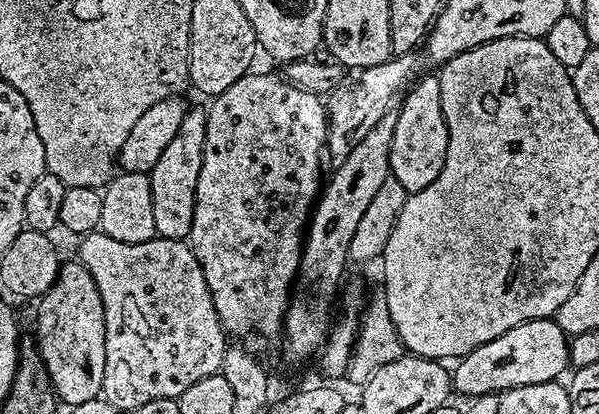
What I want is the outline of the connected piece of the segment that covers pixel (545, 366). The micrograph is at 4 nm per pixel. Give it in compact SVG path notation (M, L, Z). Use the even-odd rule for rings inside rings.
M553 318L525 320L520 326L512 326L512 330L500 334L500 338L492 338L492 342L484 342L484 346L476 346L476 350L461 357L452 368L452 388L465 398L489 392L501 394L516 386L558 380L569 363L570 341Z

